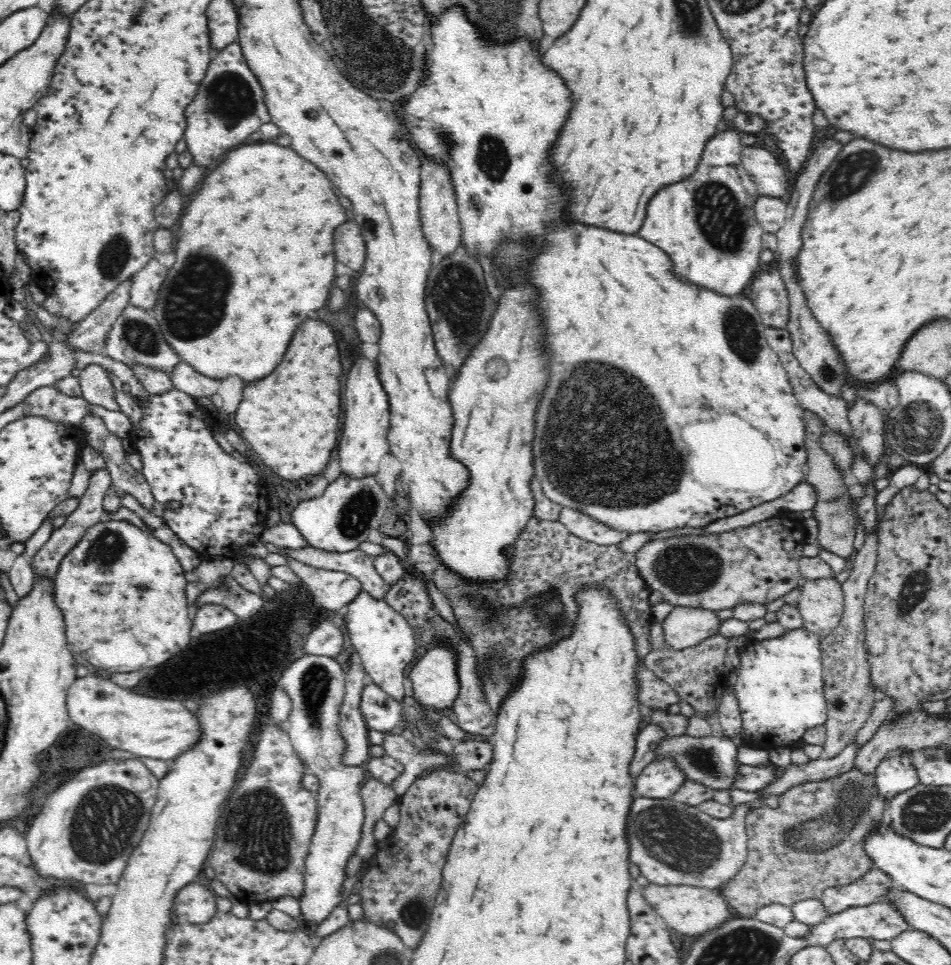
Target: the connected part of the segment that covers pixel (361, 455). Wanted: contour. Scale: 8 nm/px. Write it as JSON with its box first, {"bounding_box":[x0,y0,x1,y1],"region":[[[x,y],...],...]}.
{"bounding_box":[338,358,390,480],"region":[[[356,358],[348,374],[344,408],[344,430],[338,442],[340,474],[353,480],[375,477],[378,474],[380,460],[389,453],[387,434],[390,426],[390,405],[387,394],[378,381],[377,367],[364,358]]]}

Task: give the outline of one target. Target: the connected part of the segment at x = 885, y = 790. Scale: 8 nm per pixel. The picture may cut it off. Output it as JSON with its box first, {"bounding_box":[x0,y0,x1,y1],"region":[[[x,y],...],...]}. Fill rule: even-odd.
{"bounding_box":[874,752,920,799],"region":[[[904,752],[890,753],[874,773],[877,790],[888,799],[920,783],[913,757]]]}

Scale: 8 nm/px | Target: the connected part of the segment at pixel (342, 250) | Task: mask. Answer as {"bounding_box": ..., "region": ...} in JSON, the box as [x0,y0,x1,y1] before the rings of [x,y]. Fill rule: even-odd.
{"bounding_box":[334,222,366,272],"region":[[[348,222],[336,230],[334,248],[340,264],[354,272],[362,270],[366,260],[366,242],[357,223]]]}

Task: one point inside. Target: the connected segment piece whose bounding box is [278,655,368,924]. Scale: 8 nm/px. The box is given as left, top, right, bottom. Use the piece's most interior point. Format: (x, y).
(316, 685)

